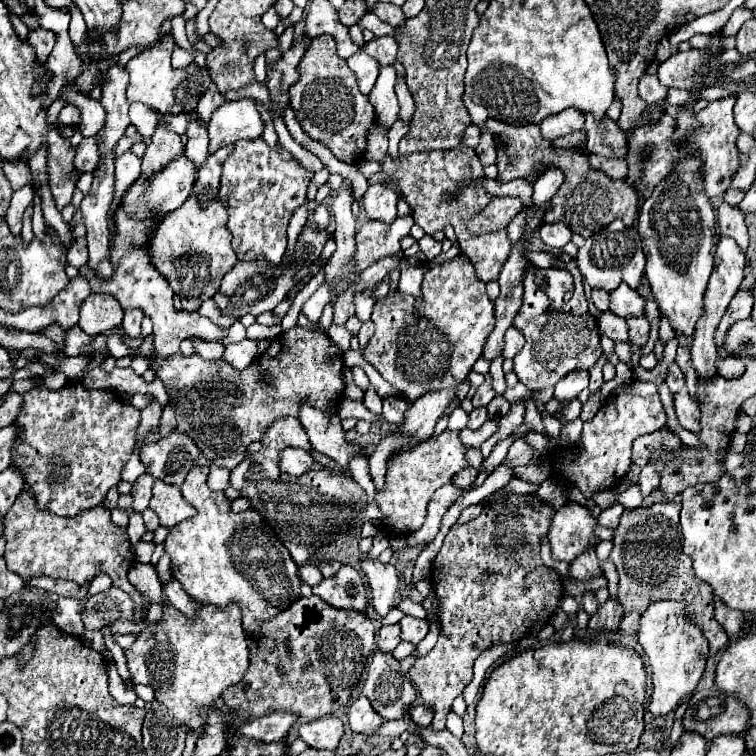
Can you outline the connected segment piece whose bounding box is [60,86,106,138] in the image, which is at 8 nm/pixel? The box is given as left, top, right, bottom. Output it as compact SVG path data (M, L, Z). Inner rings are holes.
M64 86L60 96L62 96L62 100L66 104L72 104L72 106L76 106L80 110L78 126L80 126L82 138L96 136L98 130L104 126L104 120L106 120L106 112L104 112L102 104L98 100L92 100L90 96L82 96L72 86Z

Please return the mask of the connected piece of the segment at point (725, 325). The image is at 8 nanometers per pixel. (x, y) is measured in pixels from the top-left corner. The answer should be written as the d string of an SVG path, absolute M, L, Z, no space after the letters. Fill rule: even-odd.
M738 290L736 296L732 298L726 314L722 316L720 320L720 326L716 330L716 346L722 346L724 344L724 338L726 338L726 332L730 330L732 324L736 324L738 320L746 320L750 318L750 312L752 312L752 306L754 306L754 296L750 292L744 292L744 290Z

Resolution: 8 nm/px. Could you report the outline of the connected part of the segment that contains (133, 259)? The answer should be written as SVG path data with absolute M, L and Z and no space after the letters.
M184 156L172 160L166 168L162 168L162 172L154 172L154 176L140 176L122 196L120 208L114 212L116 236L110 242L110 262L114 264L114 276L110 276L110 280L98 280L98 276L94 276L88 266L80 268L80 274L88 280L92 292L108 292L118 298L122 308L140 308L146 316L152 318L154 348L162 358L176 354L184 338L200 336L210 342L220 342L226 336L226 330L218 328L198 312L188 314L174 310L174 292L168 280L150 262L148 252L148 242L152 238L154 224L158 224L162 216L168 216L184 204L184 200L192 194L196 178L198 168L194 168L194 164L190 164L190 160L186 160Z

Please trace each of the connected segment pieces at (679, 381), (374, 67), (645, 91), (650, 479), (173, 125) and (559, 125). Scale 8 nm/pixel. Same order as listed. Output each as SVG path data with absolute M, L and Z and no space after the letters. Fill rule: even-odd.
M672 362L668 366L668 378L666 378L666 384L670 388L670 392L678 392L682 386L684 386L684 376L682 376L682 370L678 368L676 362Z
M359 51L358 54L350 56L348 60L348 68L356 74L358 78L358 86L360 86L360 92L364 96L368 96L376 84L376 78L378 78L378 62L368 56L366 52Z
M644 74L642 76L638 90L640 90L642 100L646 100L648 104L656 104L656 106L662 106L664 100L666 100L666 96L668 96L668 88L662 86L658 82L658 78L652 76L652 74Z
M646 464L640 472L640 478L638 478L638 486L640 486L640 492L644 498L648 498L654 490L660 488L660 476L658 472L654 470L652 464Z
M153 110L153 112L160 118L163 118L169 130L173 130L179 135L182 135L186 132L188 122L190 121L190 116L187 113L184 114L160 114Z
M574 108L564 110L564 112L556 114L556 116L548 116L540 124L540 130L546 136L546 140L556 140L556 138L560 138L564 134L584 130L584 114L580 114Z

